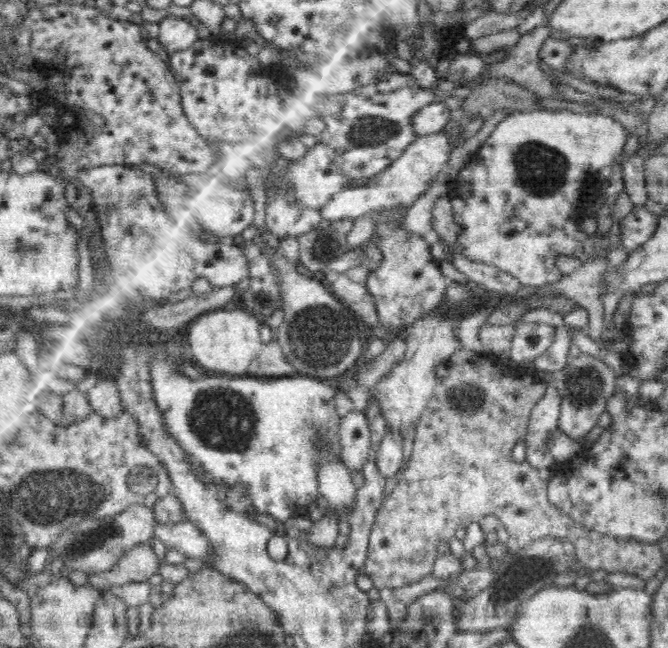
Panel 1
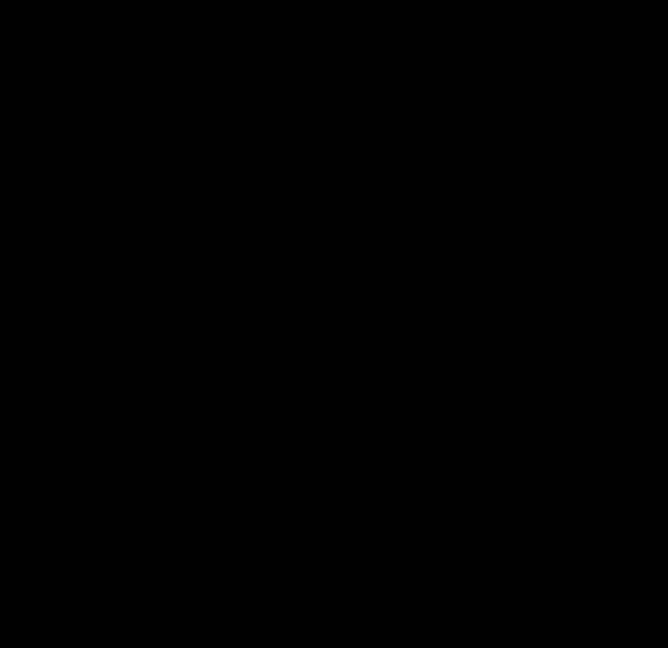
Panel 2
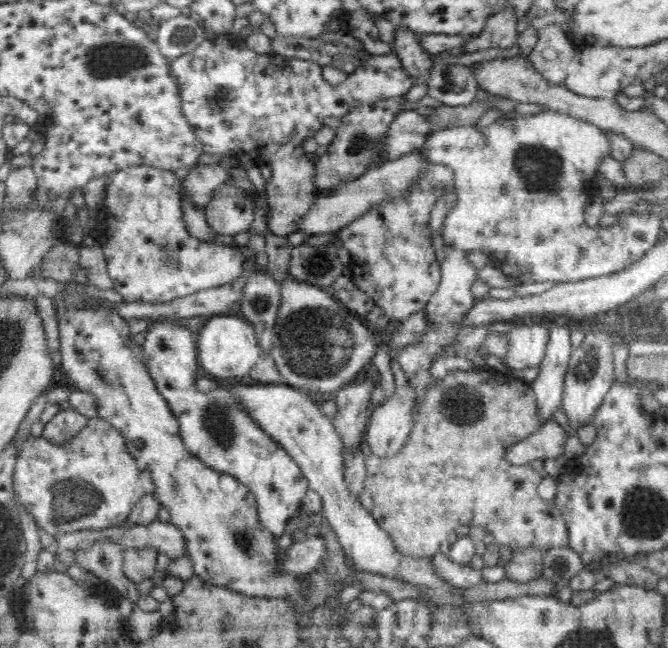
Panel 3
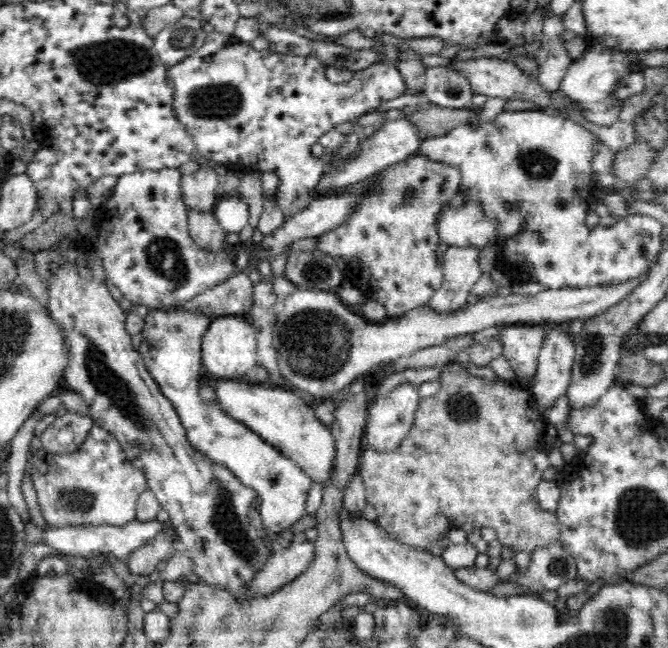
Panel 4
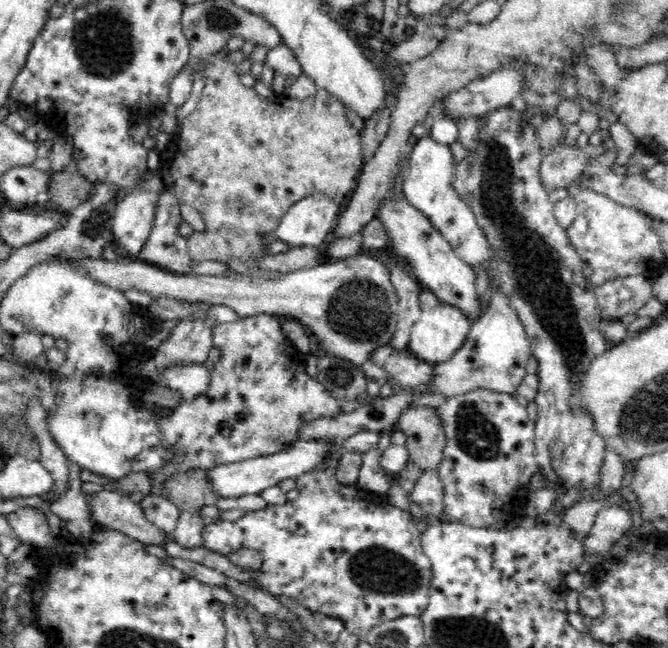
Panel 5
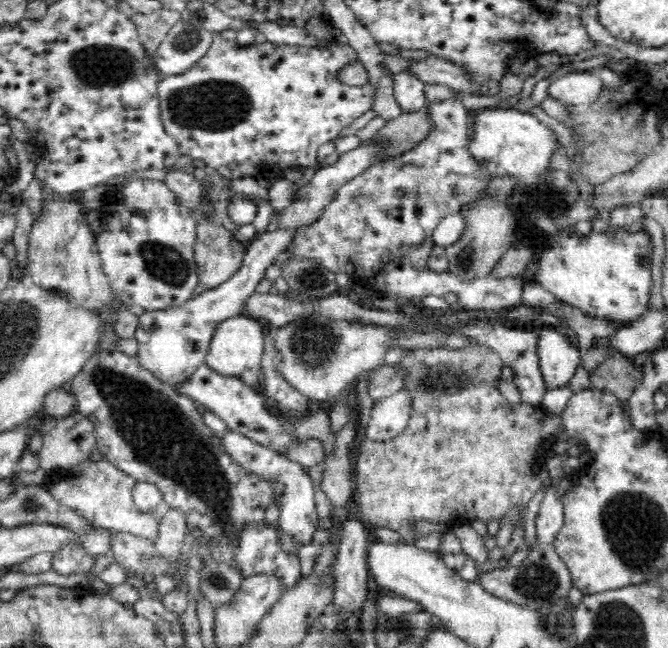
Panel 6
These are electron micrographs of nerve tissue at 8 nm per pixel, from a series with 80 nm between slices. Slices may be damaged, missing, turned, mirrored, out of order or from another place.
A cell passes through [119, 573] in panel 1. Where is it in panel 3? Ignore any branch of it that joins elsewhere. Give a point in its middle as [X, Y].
[140, 564]

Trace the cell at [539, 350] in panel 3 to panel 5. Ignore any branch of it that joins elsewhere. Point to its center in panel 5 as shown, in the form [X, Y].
[165, 245]

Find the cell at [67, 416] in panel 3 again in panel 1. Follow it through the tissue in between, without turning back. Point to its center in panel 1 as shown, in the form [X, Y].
[65, 409]

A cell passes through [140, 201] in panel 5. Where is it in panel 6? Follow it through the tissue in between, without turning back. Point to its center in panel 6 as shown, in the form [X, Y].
[559, 359]

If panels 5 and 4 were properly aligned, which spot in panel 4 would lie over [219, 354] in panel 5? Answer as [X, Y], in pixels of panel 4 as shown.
[435, 261]

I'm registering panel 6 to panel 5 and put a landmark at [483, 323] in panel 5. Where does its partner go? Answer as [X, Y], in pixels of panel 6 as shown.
[192, 370]

